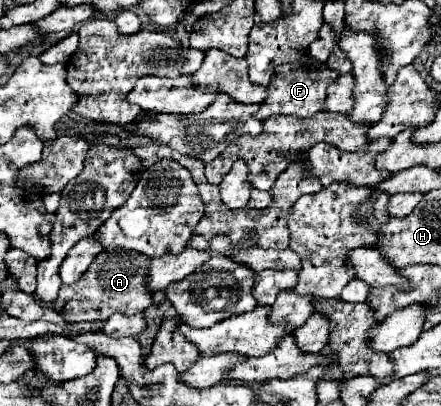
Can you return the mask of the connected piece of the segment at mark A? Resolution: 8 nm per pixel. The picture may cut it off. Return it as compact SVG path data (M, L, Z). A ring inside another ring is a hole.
M100 252L94 258L94 264L82 274L76 284L62 286L54 310L62 314L66 322L98 322L106 320L112 314L138 314L144 312L152 304L152 294L146 290L146 270L150 258L138 252L122 252L122 254L106 254Z

